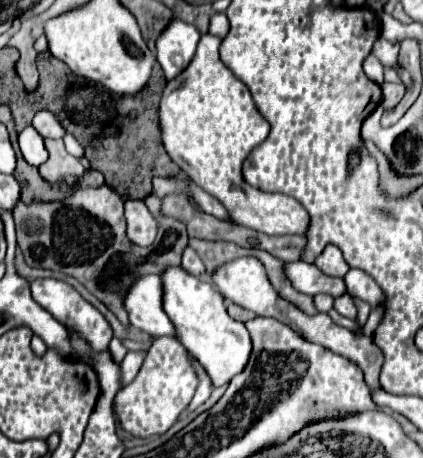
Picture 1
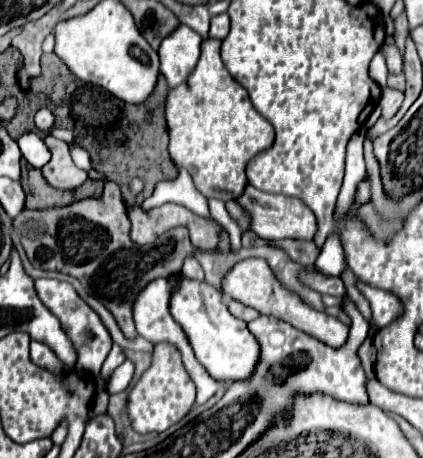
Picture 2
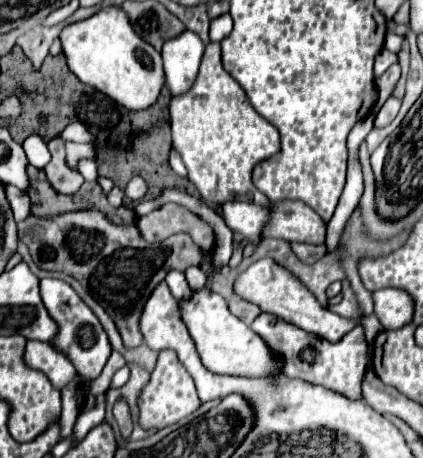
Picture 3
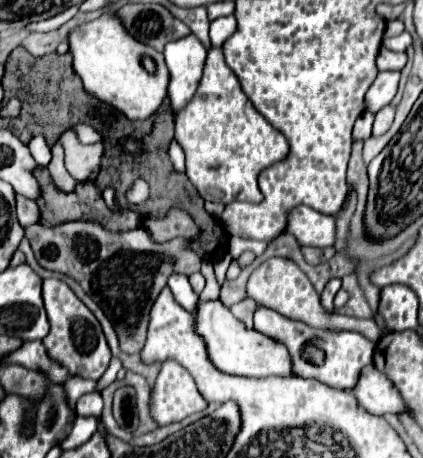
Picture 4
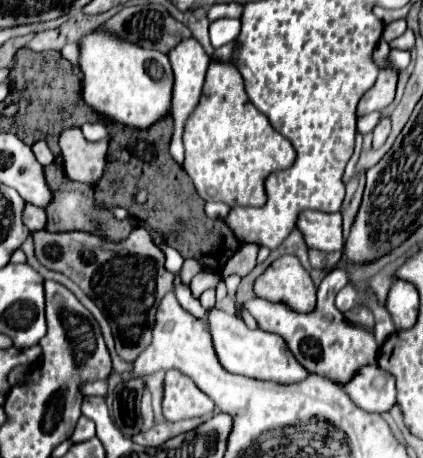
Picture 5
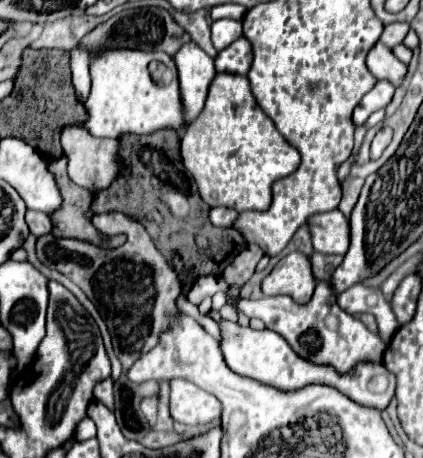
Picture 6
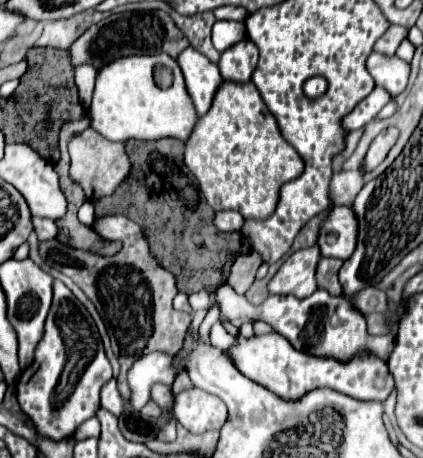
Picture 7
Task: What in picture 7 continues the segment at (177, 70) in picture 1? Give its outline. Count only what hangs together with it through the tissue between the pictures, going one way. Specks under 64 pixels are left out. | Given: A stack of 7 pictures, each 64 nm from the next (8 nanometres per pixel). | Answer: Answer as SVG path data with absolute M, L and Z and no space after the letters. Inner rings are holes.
M190 46L178 56L178 64L184 72L184 80L188 84L188 92L194 100L196 112L198 112L198 116L204 116L210 110L214 96L216 96L218 88L222 86L224 78L216 64L212 64L204 54L196 52Z

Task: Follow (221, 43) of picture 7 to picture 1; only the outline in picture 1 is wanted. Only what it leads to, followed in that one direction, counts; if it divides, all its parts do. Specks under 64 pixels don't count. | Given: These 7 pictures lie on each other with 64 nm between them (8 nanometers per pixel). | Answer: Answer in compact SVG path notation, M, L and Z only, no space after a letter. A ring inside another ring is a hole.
M214 14L210 20L210 34L224 38L228 34L228 18L226 14Z

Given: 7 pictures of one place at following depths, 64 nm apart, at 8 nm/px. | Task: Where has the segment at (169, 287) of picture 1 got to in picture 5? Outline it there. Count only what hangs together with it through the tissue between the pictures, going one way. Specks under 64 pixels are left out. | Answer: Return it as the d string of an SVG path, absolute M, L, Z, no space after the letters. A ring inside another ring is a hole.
M216 308L210 310L208 322L210 322L210 332L212 332L218 360L228 372L242 374L256 380L274 380L278 384L296 384L310 376L310 372L294 358L294 354L290 352L282 336L264 332L260 328L250 330L238 316L228 316Z

